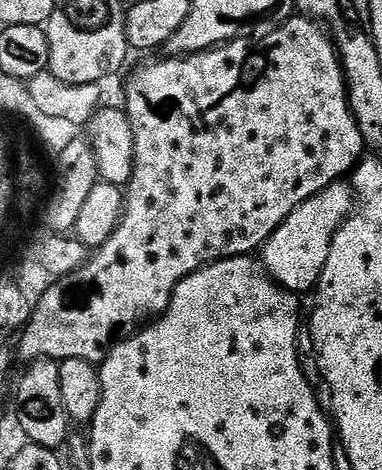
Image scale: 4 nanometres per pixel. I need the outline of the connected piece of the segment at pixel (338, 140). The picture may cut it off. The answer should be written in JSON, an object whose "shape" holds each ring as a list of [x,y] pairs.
{"shape":[[[293,16],[274,30],[260,33],[258,36],[235,38],[231,42],[213,47],[212,50],[167,56],[164,59],[164,62],[151,62],[148,66],[137,67],[127,78],[127,91],[124,92],[123,98],[127,101],[125,109],[129,116],[129,124],[133,124],[135,163],[133,176],[125,187],[125,205],[119,226],[109,236],[109,240],[105,240],[105,244],[90,255],[83,266],[69,275],[52,281],[52,286],[40,296],[39,302],[37,298],[31,318],[17,338],[19,354],[27,358],[26,360],[72,358],[102,364],[112,348],[124,342],[126,338],[132,338],[134,334],[144,329],[145,324],[165,313],[167,305],[171,302],[171,294],[177,288],[177,284],[181,284],[181,280],[185,280],[193,271],[211,262],[219,262],[223,258],[254,255],[302,202],[309,200],[329,184],[350,175],[364,157],[365,143],[347,99],[347,81],[343,75],[339,52],[335,49],[330,33],[314,18]]]}

